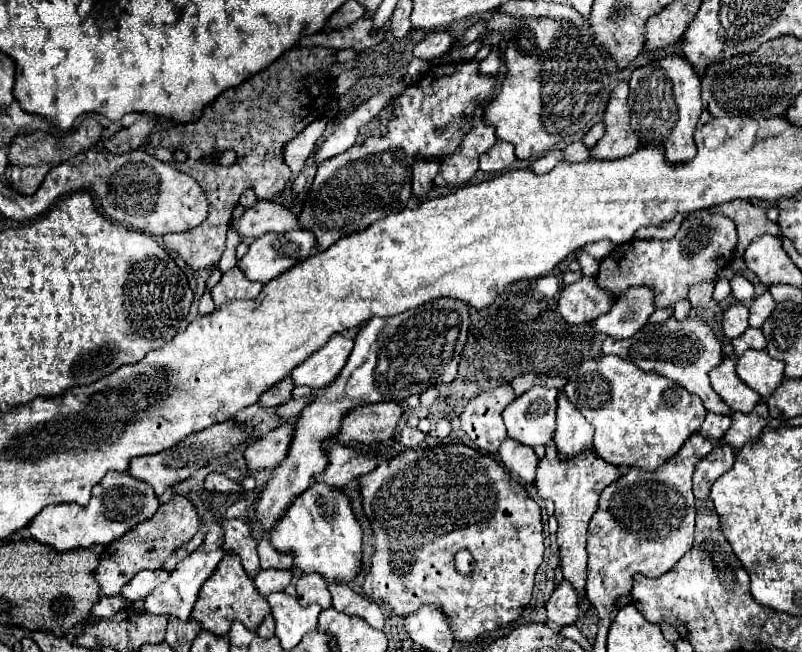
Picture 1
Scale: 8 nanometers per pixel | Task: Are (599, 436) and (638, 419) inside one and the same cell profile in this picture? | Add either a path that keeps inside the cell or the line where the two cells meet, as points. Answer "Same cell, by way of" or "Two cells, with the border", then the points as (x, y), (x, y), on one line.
Same cell, by way of (616, 425)

